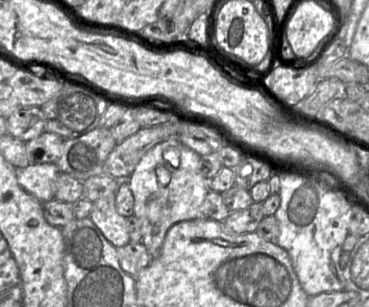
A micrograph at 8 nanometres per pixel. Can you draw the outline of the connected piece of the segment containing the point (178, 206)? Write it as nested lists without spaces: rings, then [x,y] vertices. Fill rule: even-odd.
[[[169,138],[151,148],[141,158],[127,182],[134,197],[133,215],[141,224],[141,242],[151,258],[160,255],[166,233],[172,225],[181,221],[204,218],[202,204],[210,191],[209,181],[202,175],[201,156],[180,142],[179,138]]]

